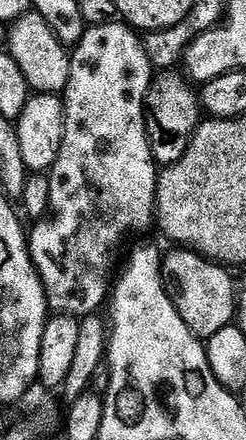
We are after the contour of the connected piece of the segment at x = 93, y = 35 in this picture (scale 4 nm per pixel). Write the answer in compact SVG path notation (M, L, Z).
M115 20L104 26L90 26L84 32L84 36L73 47L70 56L70 79L64 91L64 105L66 108L66 131L62 137L62 148L58 153L58 159L48 172L50 177L50 214L51 218L46 218L33 231L28 234L28 245L30 248L30 259L34 261L34 266L38 270L38 278L42 281L42 286L46 289L47 307L55 315L65 316L70 320L86 320L98 309L103 309L108 295L112 290L112 275L114 270L113 254L122 246L122 241L129 234L138 234L141 230L146 230L156 222L156 203L158 201L158 176L159 167L156 165L152 152L150 151L150 134L146 130L148 126L148 95L152 89L152 67L143 39L125 21Z

